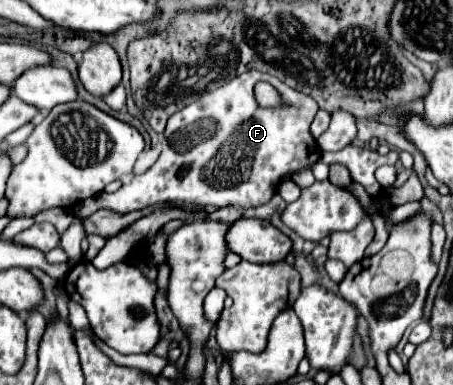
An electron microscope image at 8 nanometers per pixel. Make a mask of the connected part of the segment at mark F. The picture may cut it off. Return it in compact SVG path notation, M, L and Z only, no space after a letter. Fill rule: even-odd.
M247 71L229 83L221 85L219 89L211 93L203 93L197 101L175 113L165 127L165 139L163 139L163 151L159 159L141 175L133 175L133 179L125 185L121 185L115 193L99 193L95 197L89 197L79 203L81 215L91 215L99 209L111 209L117 213L129 213L135 209L145 209L157 203L173 201L173 203L191 203L191 205L235 205L235 207L259 207L265 205L275 193L283 177L293 175L295 171L303 167L311 167L319 161L319 145L313 139L309 127L319 111L319 105L315 105L313 97L307 97L305 93L299 93L291 87L287 87L283 81L279 81L273 75L261 73L261 71ZM257 81L271 83L285 99L285 107L279 109L261 109L253 97L253 85Z

